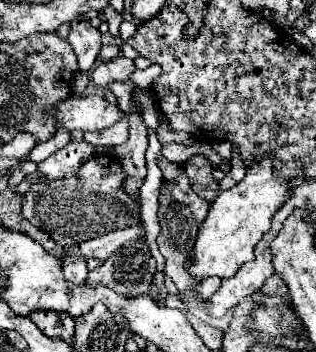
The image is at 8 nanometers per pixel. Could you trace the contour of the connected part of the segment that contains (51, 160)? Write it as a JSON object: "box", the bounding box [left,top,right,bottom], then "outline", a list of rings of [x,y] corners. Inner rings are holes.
{"box":[38,140,94,180],"outline":[[[70,140],[64,148],[38,162],[38,172],[44,174],[48,180],[70,178],[90,156],[94,156],[94,152],[94,144],[88,144],[86,140]]]}

